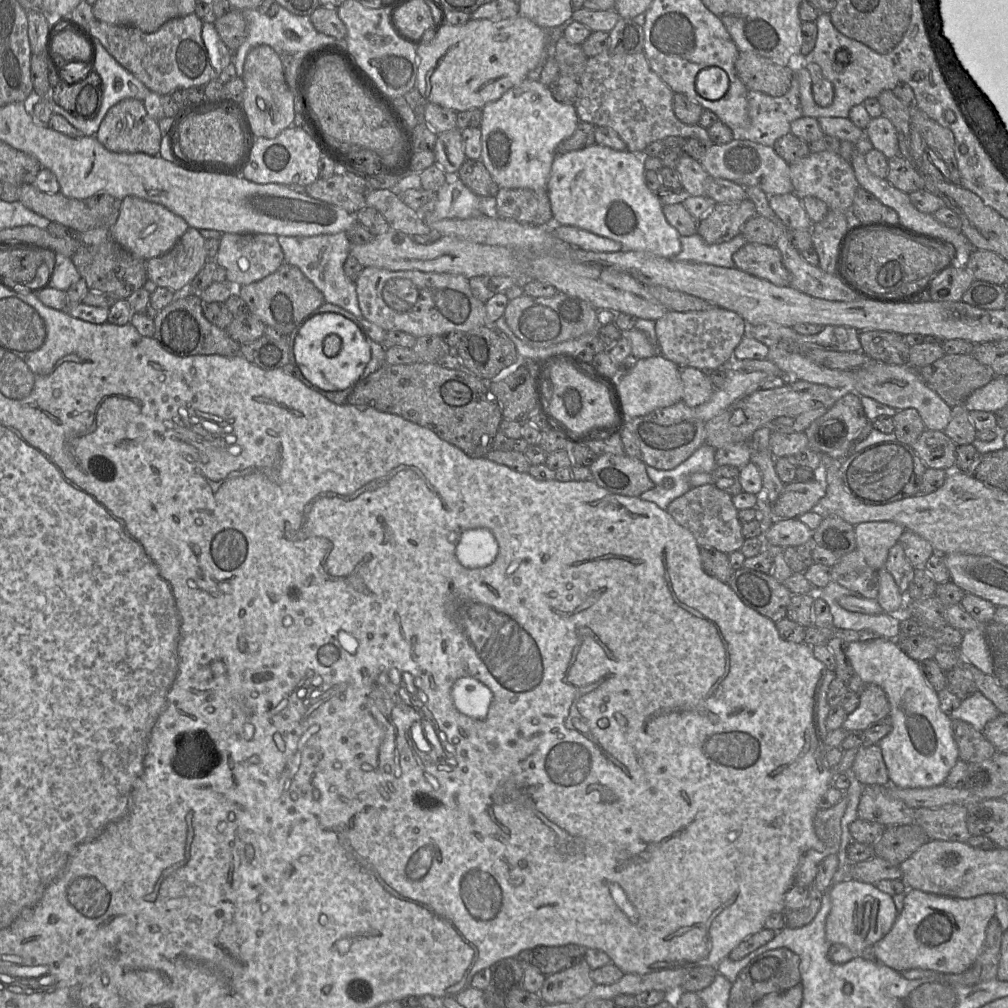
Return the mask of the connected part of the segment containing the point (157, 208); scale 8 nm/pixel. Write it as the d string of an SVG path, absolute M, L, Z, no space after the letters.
M127 196L121 201L118 219L109 228L109 236L135 257L149 260L169 252L189 227L182 217L163 205L135 196Z

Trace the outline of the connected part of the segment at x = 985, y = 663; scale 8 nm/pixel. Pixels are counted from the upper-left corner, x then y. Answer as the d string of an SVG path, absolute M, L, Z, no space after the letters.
M982 627L963 633L963 639L957 650L959 657L975 666L986 675L993 675L992 658Z

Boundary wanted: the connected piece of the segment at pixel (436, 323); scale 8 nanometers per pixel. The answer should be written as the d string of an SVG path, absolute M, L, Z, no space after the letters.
M369 266L363 269L357 279L356 290L363 317L385 331L404 331L418 338L428 335L444 336L452 331L465 333L486 325L485 303L472 294L469 280L463 275L417 270L389 271Z

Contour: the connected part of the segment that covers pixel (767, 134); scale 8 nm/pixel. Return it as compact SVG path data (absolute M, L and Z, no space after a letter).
M790 85L789 90L779 97L774 97L759 91L748 91L748 113L748 126L731 129L734 134L734 139L750 140L773 147L778 138L790 132L791 123L803 116L799 98L799 86Z

